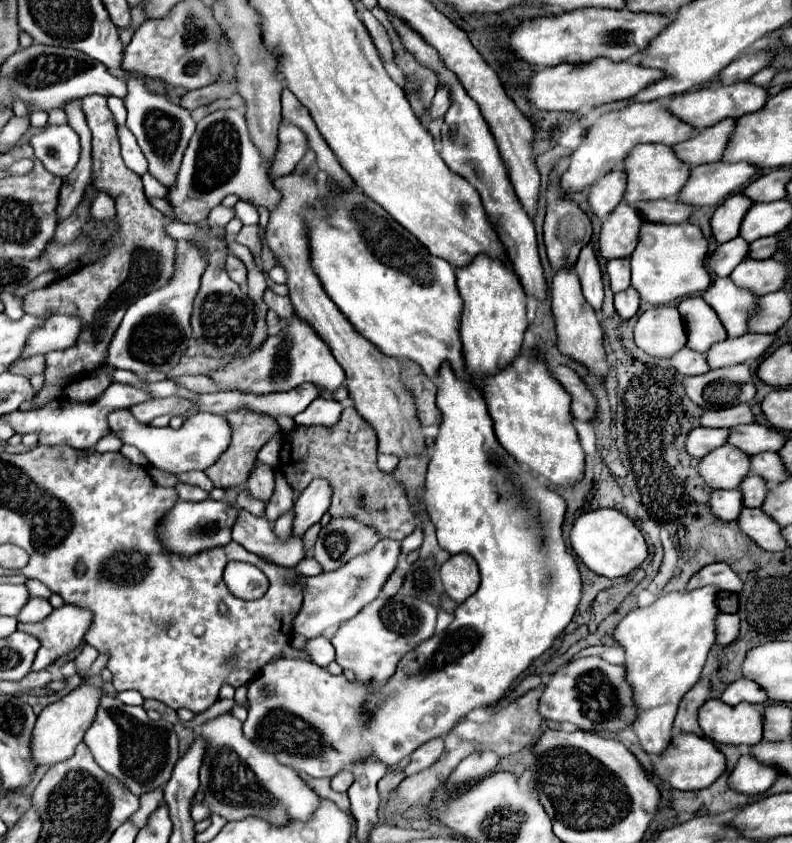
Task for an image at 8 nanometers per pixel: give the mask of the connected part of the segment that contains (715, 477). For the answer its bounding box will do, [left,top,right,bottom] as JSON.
[698,443,750,489]

